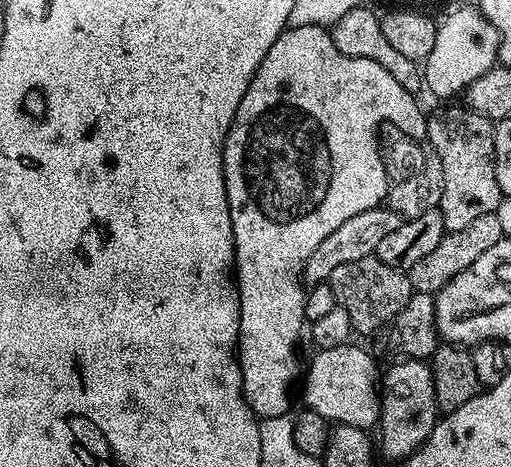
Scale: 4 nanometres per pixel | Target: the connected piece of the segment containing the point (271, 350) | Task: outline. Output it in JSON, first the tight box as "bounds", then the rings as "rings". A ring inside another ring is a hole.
{"bounds":[223,25,426,420],"rings":[[[303,25],[302,27],[289,27],[278,37],[275,45],[271,45],[271,49],[267,49],[267,57],[263,57],[263,61],[259,65],[251,85],[247,85],[247,93],[243,93],[243,101],[239,101],[239,109],[231,121],[229,132],[225,138],[225,150],[223,152],[225,157],[225,192],[229,202],[231,225],[233,226],[235,282],[237,292],[241,298],[236,356],[238,363],[241,365],[241,390],[245,392],[245,400],[249,402],[249,408],[253,410],[258,420],[288,415],[291,411],[291,408],[289,408],[289,390],[292,389],[293,382],[296,381],[297,377],[299,379],[299,371],[297,375],[297,342],[301,339],[301,326],[306,326],[307,323],[305,318],[306,288],[303,286],[303,272],[307,257],[311,257],[311,253],[315,253],[315,248],[318,247],[319,241],[323,241],[323,237],[328,237],[331,233],[335,233],[335,229],[339,229],[339,225],[343,225],[343,221],[355,217],[355,213],[363,213],[372,207],[380,207],[386,202],[390,187],[387,177],[381,172],[381,165],[377,161],[377,155],[374,150],[374,124],[381,120],[382,117],[388,117],[388,119],[396,120],[396,123],[401,124],[405,131],[418,134],[422,138],[426,136],[426,112],[421,112],[420,105],[413,99],[416,99],[414,92],[403,89],[403,85],[399,85],[399,81],[395,81],[395,77],[391,77],[391,73],[387,73],[387,69],[383,69],[383,65],[375,65],[375,61],[367,61],[363,57],[347,57],[347,53],[339,53],[339,49],[335,49],[332,34],[326,28]],[[289,187],[291,189],[297,187],[295,193],[309,197],[309,217],[299,219],[293,225],[279,225],[277,227],[277,225],[269,223],[257,211],[257,207],[251,201],[251,197],[279,197],[281,189],[289,189]]]}

